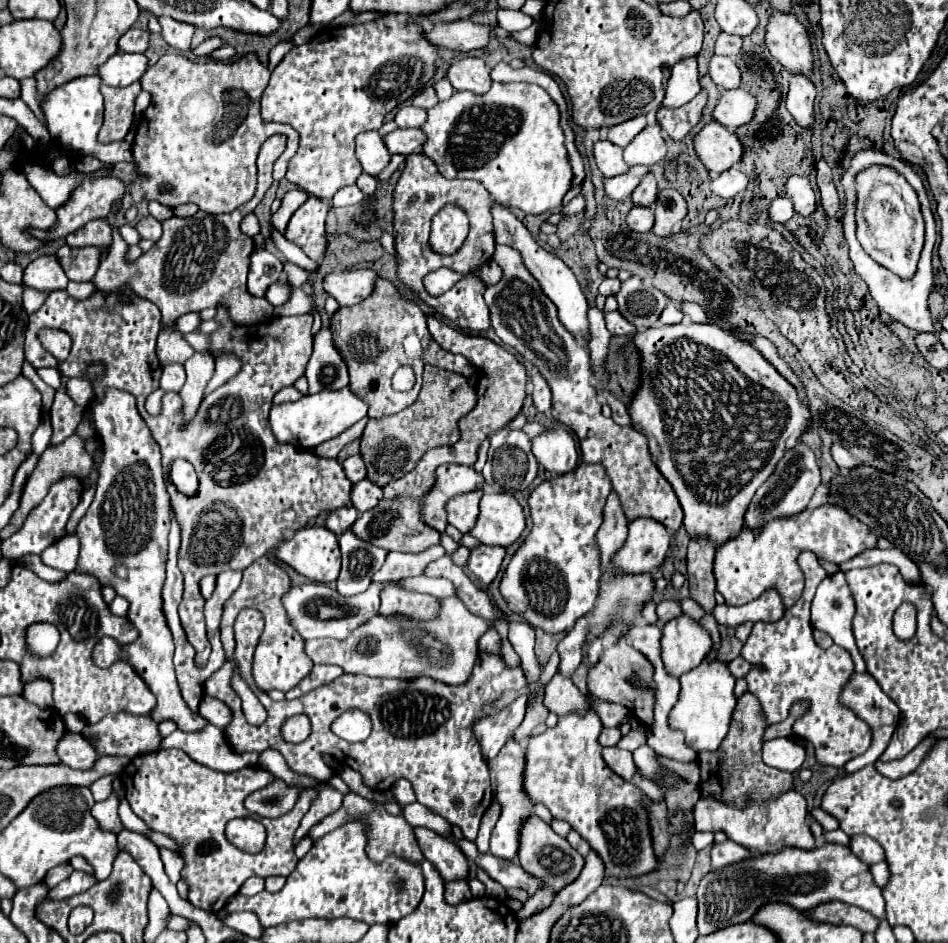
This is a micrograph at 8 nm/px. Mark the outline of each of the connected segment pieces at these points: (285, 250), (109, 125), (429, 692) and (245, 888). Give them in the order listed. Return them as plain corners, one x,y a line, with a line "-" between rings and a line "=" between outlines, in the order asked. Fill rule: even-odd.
271,228
271,237
278,250
287,258
299,267
310,271
310,265
317,265
311,260
297,245
289,242
283,234
=
135,82
127,88
101,86
101,92
105,96
105,124
99,132
99,140
123,140
133,122
133,104
137,94
141,92
141,84
=
245,608
239,612
234,624
234,636
237,640
235,660
241,670
241,676
249,684
249,688
257,694
269,718
261,726
247,724
241,712
241,700
233,692
229,680
235,664
227,662
221,670
217,670
205,682
205,694
219,698
233,712
233,722
225,728
227,740
241,752
261,752
273,748
283,754
285,762
291,770
299,774
309,774
325,782
329,772
319,772
319,758
323,754
333,756
343,766
351,766
353,770
363,774
367,786
375,790
389,790
399,778
405,778
413,784
413,790
423,806
431,812
443,816
447,822
457,824
463,830
463,836
471,842
477,838
479,822
483,812
489,808
491,782
489,768
481,754
481,746
473,734
473,724
485,716
485,706
493,704
507,690
521,690
525,686
525,676
521,666
507,668
505,660
499,656
479,654
473,674
467,684
449,686
431,678
415,678
415,680
385,680
371,678
363,674
343,674
327,686
319,686
313,692
297,698
273,702
253,680
251,676
251,660
253,652
259,644
259,636
263,634
263,614
259,610
-
349,708
361,708
373,718
373,734
365,742
345,742
331,732
331,722
-
295,714
305,714
311,720
311,734
301,744
285,742
281,736
281,726
287,718
-
455,800
461,804
457,806
=
249,878
243,886
241,886
241,894
245,894
245,896
253,896
255,892
261,892
265,888
265,880
263,878

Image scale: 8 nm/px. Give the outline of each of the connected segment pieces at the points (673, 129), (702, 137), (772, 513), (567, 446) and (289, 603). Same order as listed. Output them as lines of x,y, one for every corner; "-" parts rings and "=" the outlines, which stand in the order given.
701,90
691,102
687,102
681,108
665,108
661,106
657,110
657,122
665,134
675,140
683,142
683,138
701,122
703,108
707,106
707,90
=
719,122
707,124
695,138
695,148
709,172
721,174
741,162
743,144
=
799,442
795,448
787,450
783,460
779,460
775,472
769,476
765,484
755,492
749,510
745,514
745,526
747,528
759,528
767,524
769,520
781,518
781,516
793,516
807,508
815,488
821,484
821,472
819,472
819,462
815,458
815,452
805,444
=
553,428
533,438
533,454
537,462
551,474
575,472
579,464
579,452
575,440
567,430
=
371,583
371,588
357,596
341,596
335,588
325,586
325,584
303,584
303,586
293,586
291,592
285,594
283,604
287,608
289,620
297,628
297,632
305,640
315,640
315,638
335,638
335,640
345,640
347,634
351,634
359,624
367,624
371,616
377,614
379,610
379,592
383,590
385,583

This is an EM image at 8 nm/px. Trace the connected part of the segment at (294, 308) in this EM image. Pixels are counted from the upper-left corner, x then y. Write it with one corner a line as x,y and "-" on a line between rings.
295,288
289,302
275,308
275,316
301,316
301,314
313,316
312,334
314,337
321,328
321,316
319,316
317,308
311,304
311,298
305,294
305,290

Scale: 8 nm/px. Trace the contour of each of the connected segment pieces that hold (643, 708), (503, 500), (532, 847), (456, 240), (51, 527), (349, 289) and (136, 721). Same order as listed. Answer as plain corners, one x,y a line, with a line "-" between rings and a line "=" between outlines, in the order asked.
621,638
611,648
607,648
595,668
589,670
589,692
599,700
613,702
625,706
631,716
635,716
645,728
653,726
653,704
655,704
655,680
653,680
653,664
633,646
=
483,494
481,514
471,534
487,546
511,546
525,530
523,506
511,494
=
531,816
525,824
523,824
523,830
521,830
521,846
519,846
519,864
523,866
523,870
535,878
541,880
541,892
549,894
549,896
533,896
529,898
531,902
525,902
523,910
517,912
517,918
523,920
543,908
547,908
553,900
553,896
565,888
567,884
571,884
579,872
583,870
583,864
585,864
585,858
569,846
569,842
561,836
557,836
553,832
553,828
549,824
545,824
541,818
537,816
=
445,204
431,224
431,246
439,254
455,254
467,238
467,214
455,206
=
73,476
55,482
51,486
49,494
45,496
45,500
35,510
31,510
31,514
27,516
23,528
19,532
15,532
13,536
9,536
7,540
3,540
3,544
1,544
3,558
7,558
7,560
19,560
25,554
41,554
47,546
51,546
53,542
61,540
65,536
65,524
67,524
73,508
79,504
81,492
83,492
81,480
77,480
=
343,270
331,272
323,278
323,288
341,306
353,306
363,302
375,290
375,270
=
117,712
113,716
105,716
97,724
87,724
83,732
93,738
93,748
97,750
99,756
127,756
127,758
135,758
139,754
147,754
147,752
159,750
159,744
161,744
163,738
161,738
157,726
159,724
155,720
151,720
149,714
135,716
131,712

